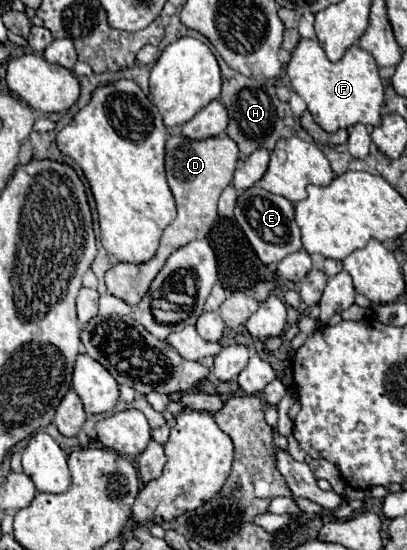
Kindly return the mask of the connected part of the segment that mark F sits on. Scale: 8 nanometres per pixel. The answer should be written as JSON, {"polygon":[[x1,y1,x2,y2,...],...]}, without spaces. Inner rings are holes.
{"polygon":[[300,40,292,52,290,64,286,66,286,74,290,78,290,86,298,96,304,98,308,110,322,130,336,132,338,128,352,128,354,124,380,124,384,84,378,74,376,60,360,46,348,48,342,60,330,62,318,40]]}

